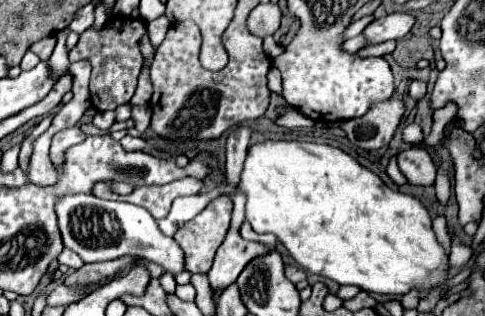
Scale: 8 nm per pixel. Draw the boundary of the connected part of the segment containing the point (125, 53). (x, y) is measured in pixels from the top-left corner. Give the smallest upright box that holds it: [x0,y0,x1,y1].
[69,18,145,110]

